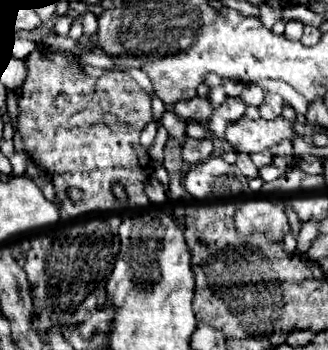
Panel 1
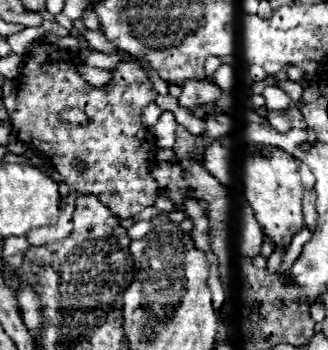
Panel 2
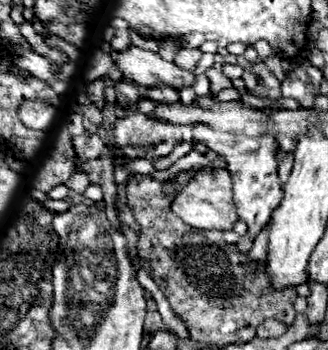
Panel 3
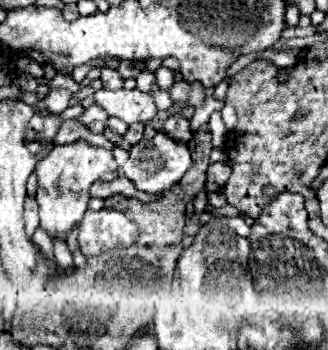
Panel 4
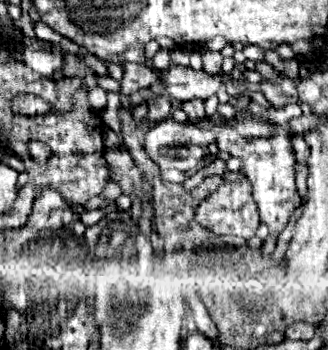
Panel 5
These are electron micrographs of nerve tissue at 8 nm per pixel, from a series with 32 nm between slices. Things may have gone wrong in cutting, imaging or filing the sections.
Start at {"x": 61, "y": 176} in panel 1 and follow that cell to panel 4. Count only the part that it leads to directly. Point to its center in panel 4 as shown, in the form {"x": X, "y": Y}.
{"x": 324, "y": 82}

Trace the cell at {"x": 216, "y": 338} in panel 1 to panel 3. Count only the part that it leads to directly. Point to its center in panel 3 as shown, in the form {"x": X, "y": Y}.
{"x": 163, "y": 343}

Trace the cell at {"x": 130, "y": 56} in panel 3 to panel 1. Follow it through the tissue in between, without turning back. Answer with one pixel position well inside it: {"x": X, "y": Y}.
{"x": 251, "y": 135}

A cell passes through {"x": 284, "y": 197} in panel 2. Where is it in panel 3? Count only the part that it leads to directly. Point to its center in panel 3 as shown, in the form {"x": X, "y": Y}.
{"x": 251, "y": 159}

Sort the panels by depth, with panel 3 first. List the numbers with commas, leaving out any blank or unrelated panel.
3, 5, 2, 4, 1

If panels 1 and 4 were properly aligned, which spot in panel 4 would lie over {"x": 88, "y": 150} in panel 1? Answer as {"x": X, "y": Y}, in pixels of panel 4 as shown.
{"x": 289, "y": 134}

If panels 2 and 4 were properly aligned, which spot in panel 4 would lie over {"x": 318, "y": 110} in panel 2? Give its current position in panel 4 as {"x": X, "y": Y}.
{"x": 18, "y": 112}

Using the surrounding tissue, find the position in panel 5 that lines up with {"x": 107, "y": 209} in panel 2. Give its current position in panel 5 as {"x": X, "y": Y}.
{"x": 65, "y": 195}

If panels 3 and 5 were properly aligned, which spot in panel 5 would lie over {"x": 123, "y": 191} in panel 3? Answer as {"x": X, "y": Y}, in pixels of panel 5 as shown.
{"x": 150, "y": 200}

